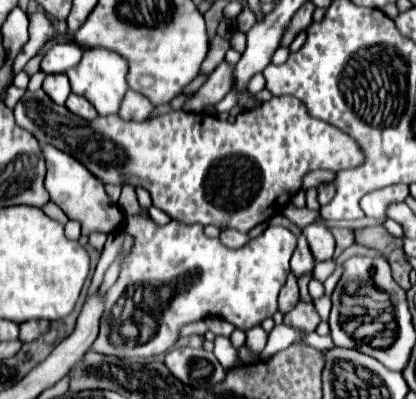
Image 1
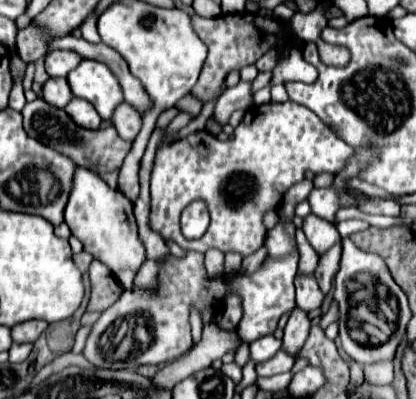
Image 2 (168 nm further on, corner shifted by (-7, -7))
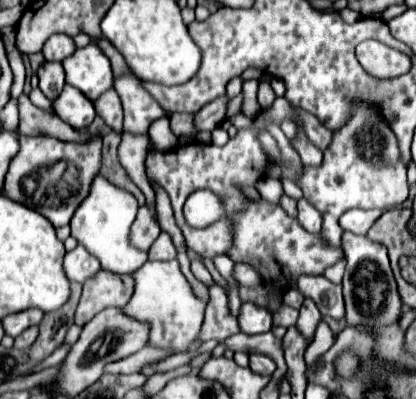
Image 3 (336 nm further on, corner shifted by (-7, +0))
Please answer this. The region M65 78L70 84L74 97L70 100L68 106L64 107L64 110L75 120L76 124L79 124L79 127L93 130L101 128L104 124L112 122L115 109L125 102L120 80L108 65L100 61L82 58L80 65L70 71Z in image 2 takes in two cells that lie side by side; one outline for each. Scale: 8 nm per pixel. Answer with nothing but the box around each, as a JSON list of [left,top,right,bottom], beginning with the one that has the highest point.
[[65,58,125,124],[64,97,104,130]]

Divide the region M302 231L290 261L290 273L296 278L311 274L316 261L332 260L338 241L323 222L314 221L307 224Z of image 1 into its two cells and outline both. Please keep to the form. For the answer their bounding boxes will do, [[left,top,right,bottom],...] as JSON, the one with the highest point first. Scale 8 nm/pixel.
[[302,221,338,261],[290,235,315,278]]

